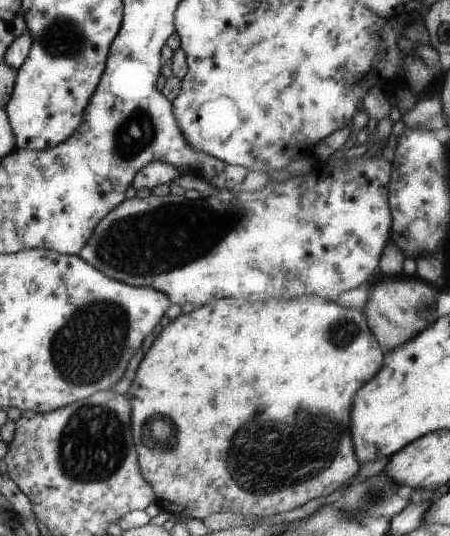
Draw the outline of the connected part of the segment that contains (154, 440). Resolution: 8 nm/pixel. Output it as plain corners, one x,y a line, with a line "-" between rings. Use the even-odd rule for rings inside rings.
316,295
262,302
222,298
222,300
212,300
212,304
204,304
204,308
196,308
190,314
178,316
154,340
144,360
140,362
136,378
128,390
128,396
132,400
132,434
136,436
136,452
140,452
143,477
155,489
154,502
159,505
162,512
175,517
204,520
213,512
234,512
242,516
250,514
264,518
280,512
290,512
312,498
332,494
359,471
360,462
355,455
354,437
351,433
351,407
354,406
355,395
358,394
356,390
372,380
382,368
385,354
367,323
367,315
363,309
342,307
336,301
-
298,410
306,410
312,414
316,412
318,418
286,418
290,414
296,414
-
254,422
256,428
262,430
264,434
254,434

